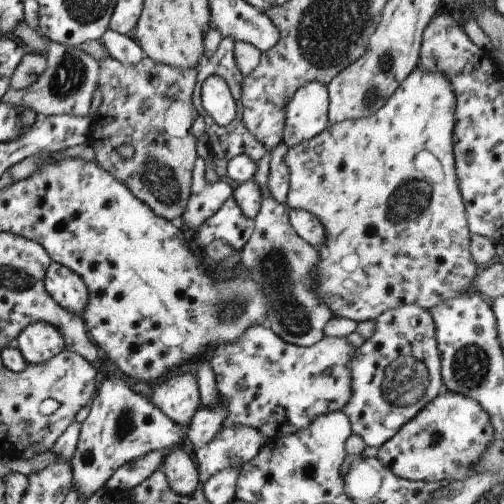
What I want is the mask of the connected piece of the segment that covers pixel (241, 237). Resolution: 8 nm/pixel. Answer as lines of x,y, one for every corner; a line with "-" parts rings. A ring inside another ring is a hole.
234,194
220,207
220,210
204,222
190,240
196,240
198,245
210,244
213,240
222,239
228,242
236,251
241,251
254,232
254,220
246,218
240,206
234,200

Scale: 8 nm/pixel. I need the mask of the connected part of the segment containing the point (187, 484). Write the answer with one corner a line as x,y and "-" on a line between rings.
172,448
162,460
161,469
168,480
168,486
180,496
192,496
200,485
197,465
184,448

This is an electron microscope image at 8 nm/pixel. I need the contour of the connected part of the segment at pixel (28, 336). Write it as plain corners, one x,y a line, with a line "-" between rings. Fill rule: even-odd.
36,322
26,326
16,338
16,344
26,364
48,362
67,349
60,330
46,322

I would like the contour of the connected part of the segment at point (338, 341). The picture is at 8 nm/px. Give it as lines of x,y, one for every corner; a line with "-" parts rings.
252,324
236,342
220,344
209,354
219,400
226,404
223,426
248,426
262,432
269,441
308,428
318,416
342,411
352,396
352,374
348,364
356,350
358,348
350,346
346,337
328,336
309,347
296,346
284,342
268,326

